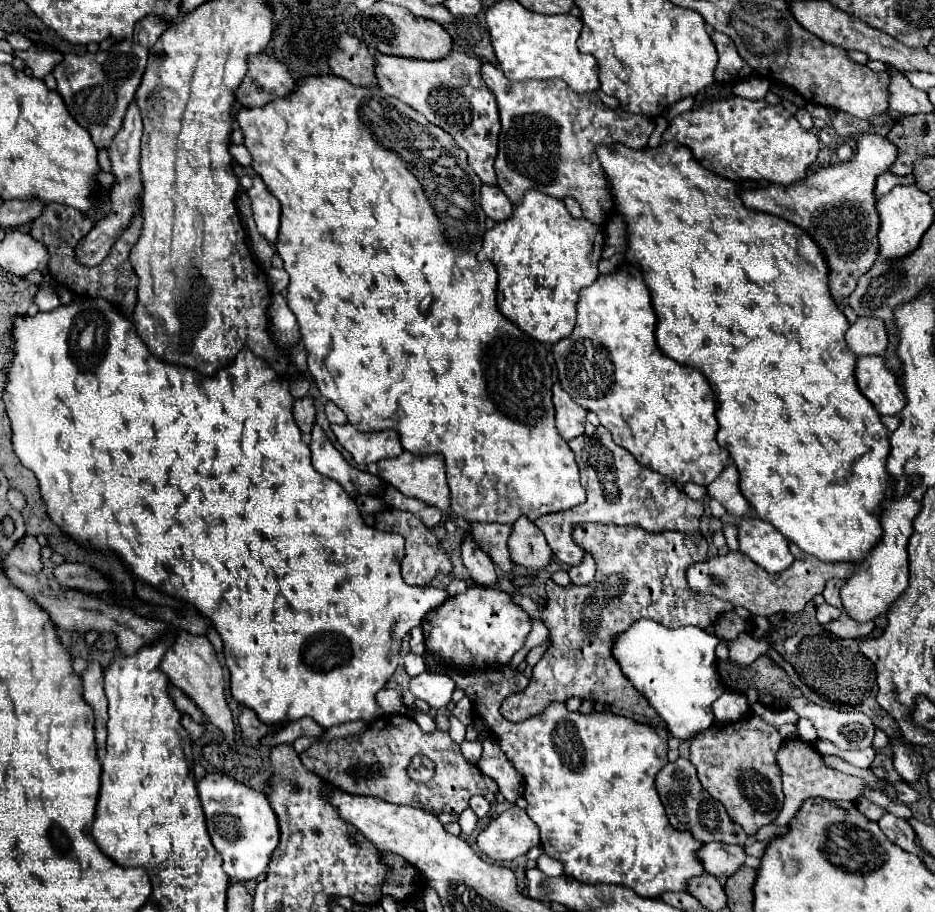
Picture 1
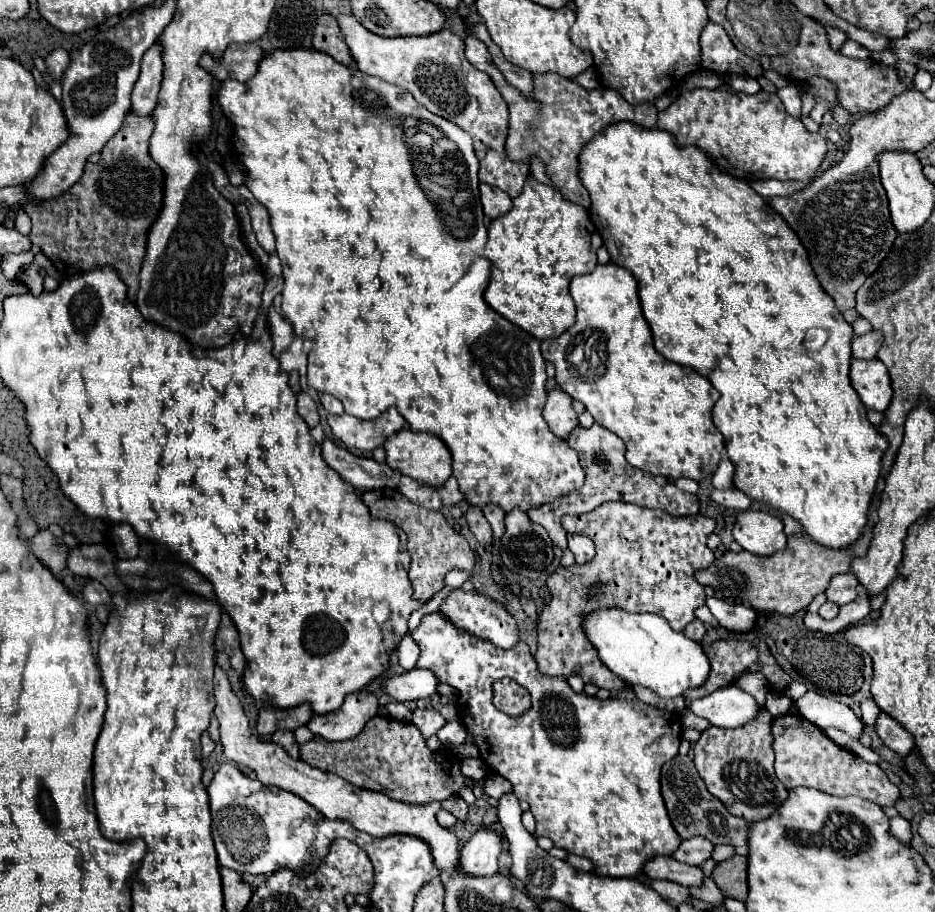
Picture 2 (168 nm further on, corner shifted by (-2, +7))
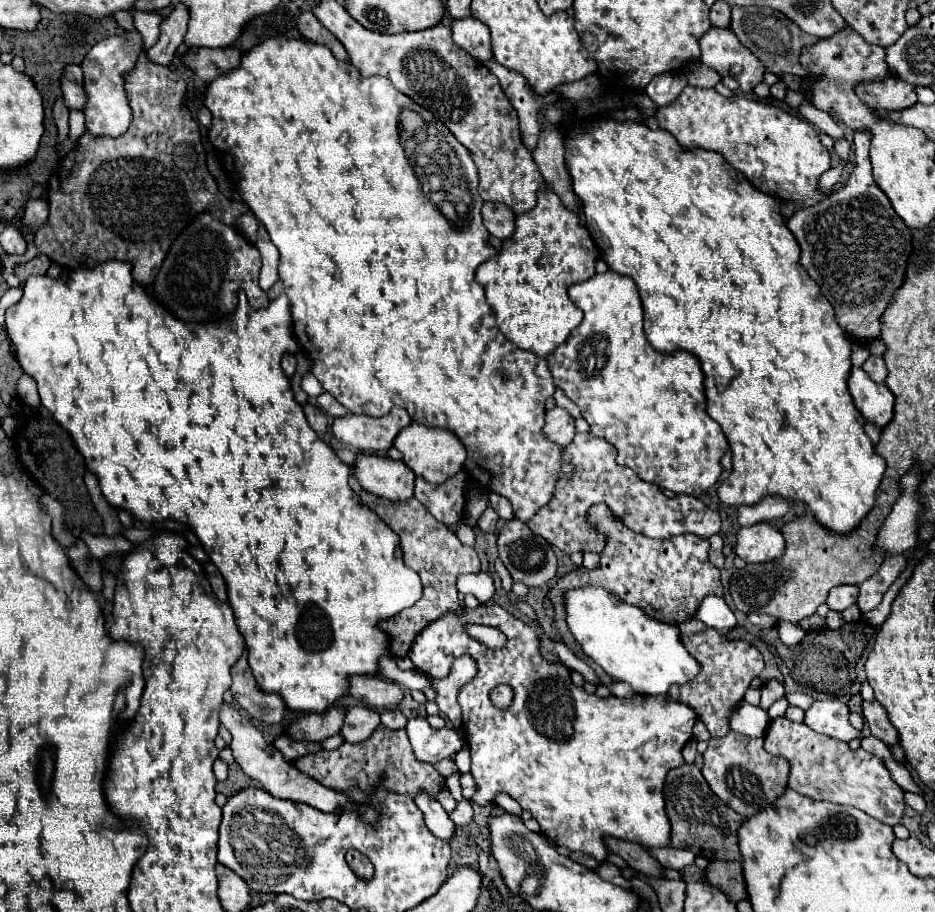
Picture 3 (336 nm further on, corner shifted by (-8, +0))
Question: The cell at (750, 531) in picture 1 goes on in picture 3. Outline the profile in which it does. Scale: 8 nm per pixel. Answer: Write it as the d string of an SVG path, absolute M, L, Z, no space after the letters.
M756 523L738 531L734 551L746 563L766 563L784 553L784 537L770 523Z

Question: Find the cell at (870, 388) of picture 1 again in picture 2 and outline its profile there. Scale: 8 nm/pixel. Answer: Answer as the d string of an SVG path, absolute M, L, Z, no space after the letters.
M852 360L850 380L866 408L884 412L892 400L892 386L886 366L878 360Z

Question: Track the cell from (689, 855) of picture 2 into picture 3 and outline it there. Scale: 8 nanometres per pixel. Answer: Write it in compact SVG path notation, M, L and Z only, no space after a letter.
M654 847L648 853L662 865L670 869L684 869L686 865L694 863L694 853L688 849L674 849L674 847Z

